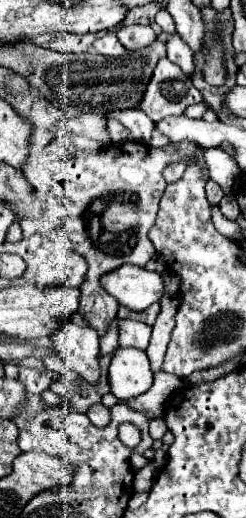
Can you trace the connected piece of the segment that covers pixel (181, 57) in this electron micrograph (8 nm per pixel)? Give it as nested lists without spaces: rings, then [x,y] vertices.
[[[172,35],[166,41],[168,47],[168,59],[172,63],[176,63],[182,71],[186,71],[186,75],[194,75],[194,53],[190,51],[190,47],[182,41],[180,35]]]

